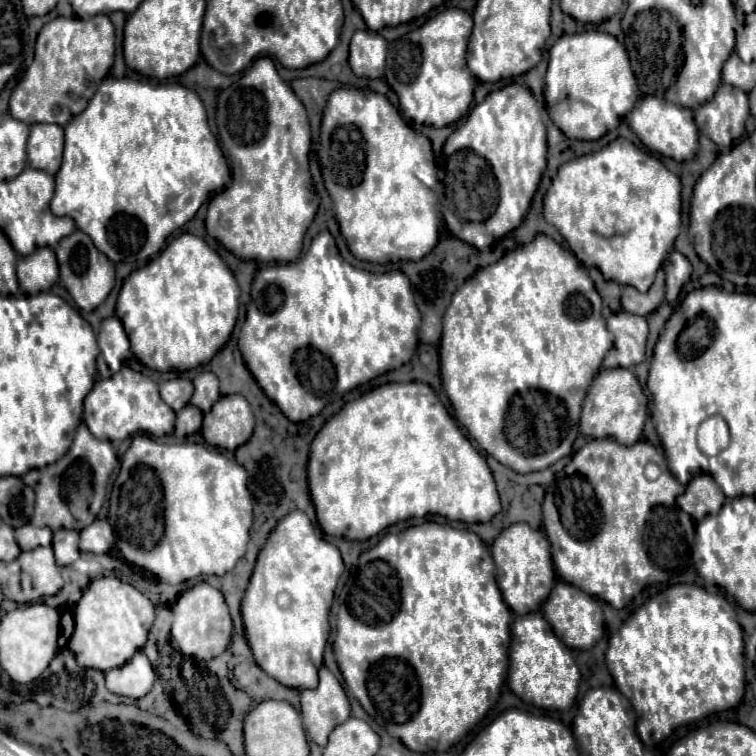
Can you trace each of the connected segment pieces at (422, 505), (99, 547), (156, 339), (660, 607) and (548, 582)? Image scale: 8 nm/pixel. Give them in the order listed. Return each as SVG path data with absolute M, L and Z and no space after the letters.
M419 381L390 382L347 403L315 435L307 475L321 529L327 535L345 537L349 541L367 541L389 525L429 513L479 523L491 521L501 511L499 493L487 461L459 431L433 389Z
M95 519L85 531L81 531L79 549L87 553L107 553L113 547L113 529L105 519Z
M183 233L175 237L155 259L151 259L145 267L133 271L117 297L115 315L125 327L125 333L131 341L131 351L140 362L155 371L187 371L197 365L205 365L213 359L213 355L227 343L239 307L239 285L225 265L225 261L197 235Z
M673 585L643 603L609 639L605 653L607 669L613 675L617 689L631 701L635 709L637 735L645 745L647 737L655 743L663 741L675 727L687 725L711 713L727 711L743 699L743 629L739 623L733 623L733 619L735 611L725 597L709 593L697 585Z
M515 523L501 531L501 535L495 539L491 547L491 553L497 567L497 585L511 611L515 615L539 611L555 583L555 569L545 533L541 529L529 527L527 523Z

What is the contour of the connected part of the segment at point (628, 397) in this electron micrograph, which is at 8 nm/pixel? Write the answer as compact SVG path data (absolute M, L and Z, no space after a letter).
M623 367L601 369L587 391L579 427L581 427L581 433L587 437L593 437L593 439L611 437L617 443L633 445L641 439L645 415L647 415L647 397L637 377L629 369L623 369Z

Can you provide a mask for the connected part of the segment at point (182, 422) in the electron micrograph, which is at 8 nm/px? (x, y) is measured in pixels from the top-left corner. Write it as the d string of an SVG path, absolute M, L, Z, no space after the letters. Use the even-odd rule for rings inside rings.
M185 405L179 413L177 413L177 423L175 423L175 437L187 437L193 435L201 429L201 421L203 421L203 413L199 407L193 405Z

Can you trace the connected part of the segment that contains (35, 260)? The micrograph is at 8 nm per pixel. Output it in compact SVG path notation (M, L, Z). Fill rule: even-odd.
M39 247L33 255L19 257L17 261L19 287L29 295L37 295L41 291L51 289L57 277L59 277L57 259L53 249L49 247Z

